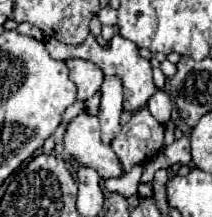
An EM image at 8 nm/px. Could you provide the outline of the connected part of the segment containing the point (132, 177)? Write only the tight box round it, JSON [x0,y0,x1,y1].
[105,165,143,198]

